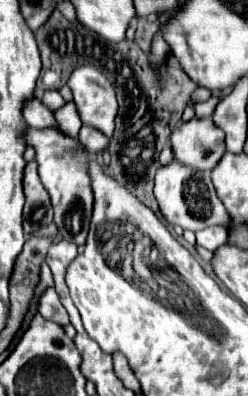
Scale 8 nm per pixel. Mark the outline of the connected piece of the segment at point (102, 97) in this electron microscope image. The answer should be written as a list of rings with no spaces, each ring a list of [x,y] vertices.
[[[77,67],[69,77],[69,89],[73,91],[73,103],[79,111],[83,125],[99,129],[111,137],[115,129],[117,99],[109,79],[95,67]]]

